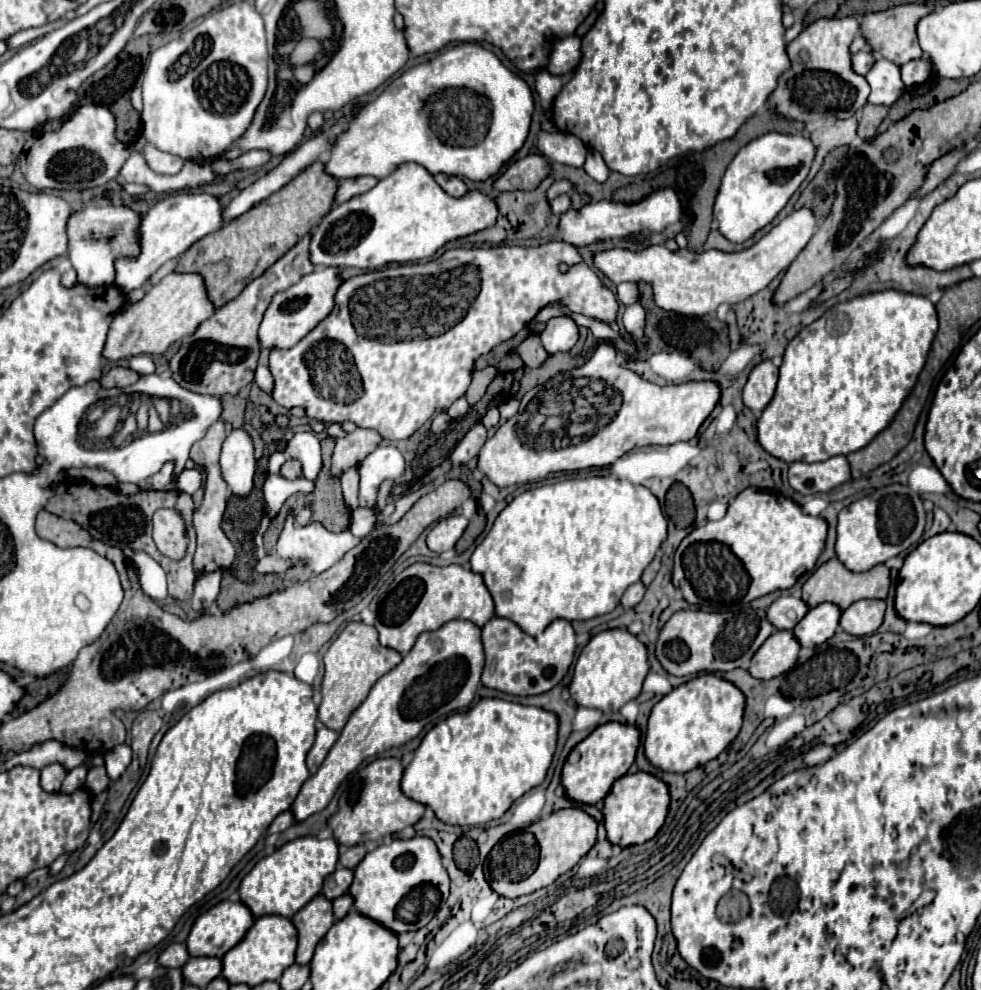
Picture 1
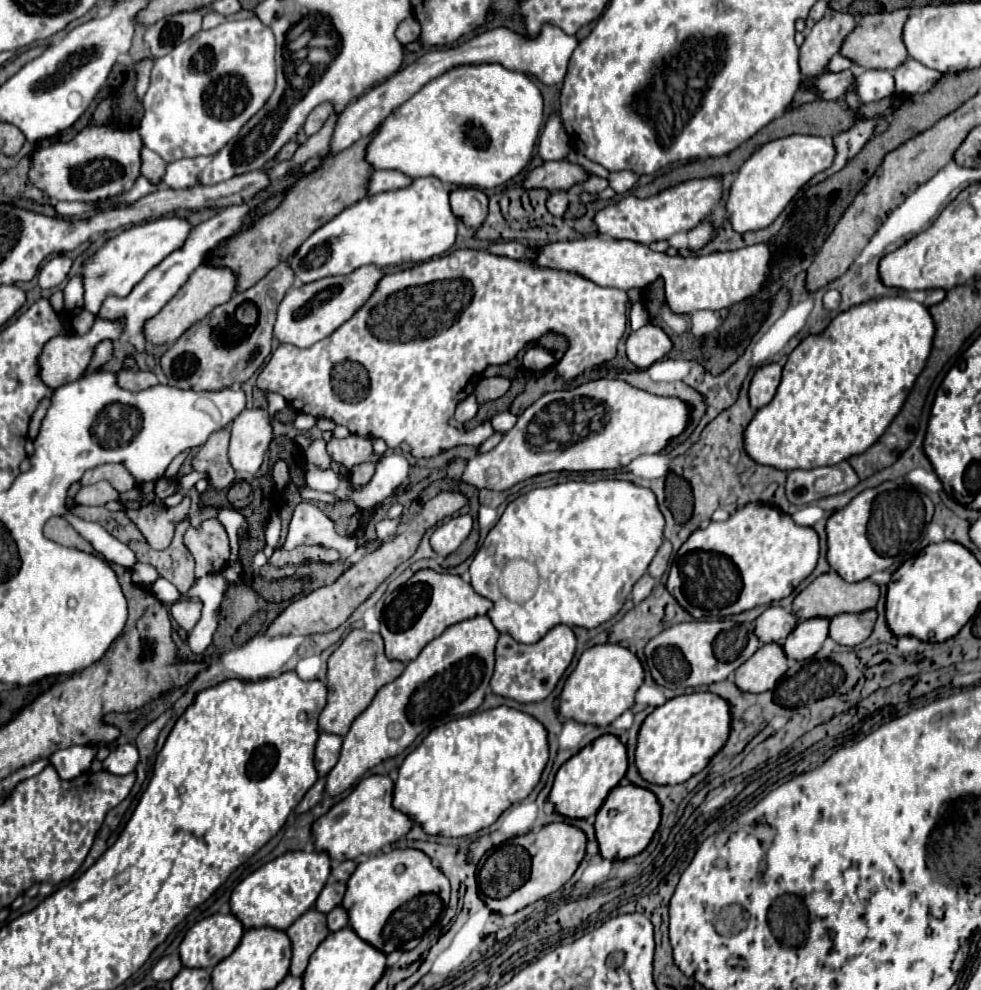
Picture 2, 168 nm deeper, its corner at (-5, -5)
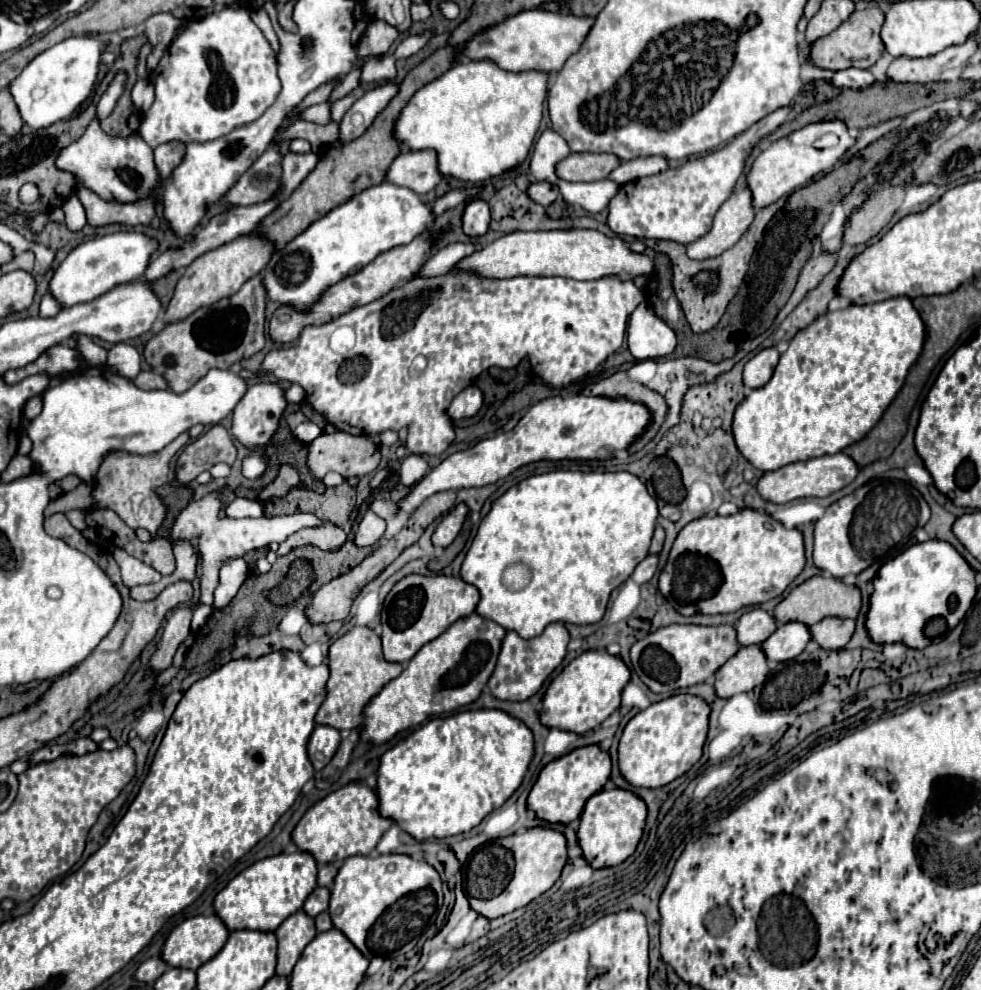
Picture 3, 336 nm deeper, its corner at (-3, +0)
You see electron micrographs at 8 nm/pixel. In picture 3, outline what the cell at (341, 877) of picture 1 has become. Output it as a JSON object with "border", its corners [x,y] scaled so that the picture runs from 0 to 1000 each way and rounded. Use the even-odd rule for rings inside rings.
{"border":[[[323,896],[311,910],[309,914],[309,920],[317,926],[323,926],[325,922],[333,920],[335,918],[335,906],[337,906],[337,900],[333,896]]]}

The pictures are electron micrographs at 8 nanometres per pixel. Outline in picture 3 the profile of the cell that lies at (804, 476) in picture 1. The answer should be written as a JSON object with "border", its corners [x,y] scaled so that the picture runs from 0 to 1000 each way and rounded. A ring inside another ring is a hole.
{"border":[[[851,458],[851,460],[825,464],[821,468],[806,468],[792,476],[784,476],[774,484],[772,494],[776,502],[788,508],[804,508],[808,504],[819,504],[819,502],[843,502],[865,490],[874,482],[874,478],[876,474],[867,462],[863,462],[861,458]]]}

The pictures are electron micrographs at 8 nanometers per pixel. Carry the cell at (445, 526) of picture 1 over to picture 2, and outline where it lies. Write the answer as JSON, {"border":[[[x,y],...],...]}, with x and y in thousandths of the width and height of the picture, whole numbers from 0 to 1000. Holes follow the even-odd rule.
{"border":[[[470,519],[460,523],[458,527],[450,529],[441,539],[439,539],[439,554],[448,562],[458,562],[468,554],[468,549],[478,541],[482,531],[482,523],[478,519]]]}

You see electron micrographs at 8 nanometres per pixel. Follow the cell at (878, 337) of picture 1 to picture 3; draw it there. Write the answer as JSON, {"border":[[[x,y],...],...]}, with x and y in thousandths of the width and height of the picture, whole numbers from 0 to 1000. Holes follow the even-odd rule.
{"border":[[[910,300],[888,308],[872,308],[865,301],[850,301],[841,318],[817,332],[796,359],[786,385],[759,401],[747,423],[747,441],[757,462],[776,476],[790,476],[804,468],[851,460],[876,447],[898,423],[916,397],[943,344],[943,328],[927,300]]]}

